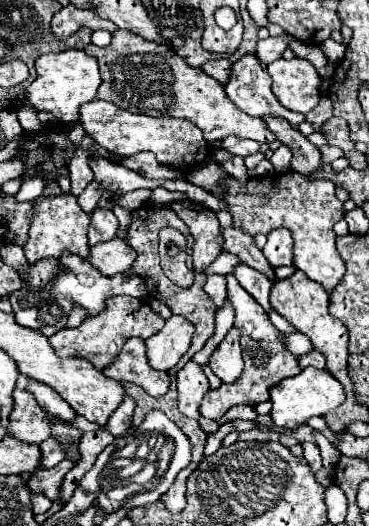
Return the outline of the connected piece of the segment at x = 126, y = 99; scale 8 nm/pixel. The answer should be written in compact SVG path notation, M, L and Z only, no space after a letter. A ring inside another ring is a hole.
M118 29L118 33L112 33L112 43L108 47L88 45L84 51L100 61L98 65L100 65L102 85L98 89L98 99L106 99L118 105L120 109L132 113L154 115L154 117L170 115L170 117L190 119L202 129L208 143L226 139L230 135L236 135L240 139L254 139L260 143L270 143L276 139L274 133L266 129L266 123L262 119L242 113L226 97L222 83L202 73L202 69L194 69L192 65L186 65L186 61L182 61L172 49L166 49L164 45L152 41L146 43L142 37ZM144 65L148 65L150 69L148 73L140 71Z

